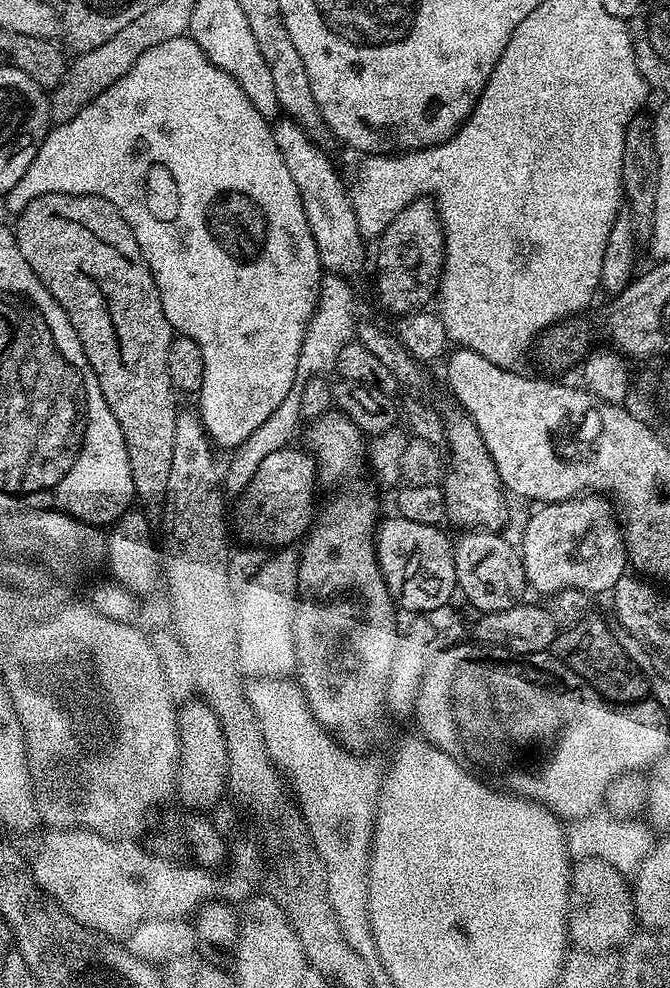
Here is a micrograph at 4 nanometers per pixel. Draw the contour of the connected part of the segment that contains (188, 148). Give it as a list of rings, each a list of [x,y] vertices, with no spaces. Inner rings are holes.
[[[187,35],[170,38],[170,42],[158,42],[158,46],[150,46],[138,62],[118,82],[114,82],[98,98],[94,98],[85,108],[69,120],[61,120],[49,127],[46,138],[34,154],[34,162],[26,166],[26,174],[18,178],[18,183],[8,191],[6,203],[12,214],[18,214],[34,198],[42,194],[86,194],[106,198],[126,218],[130,230],[134,230],[134,238],[138,238],[138,246],[154,274],[154,282],[158,286],[158,294],[162,298],[162,310],[166,310],[166,318],[170,326],[182,336],[194,338],[202,350],[204,377],[198,393],[200,408],[198,415],[204,423],[209,437],[217,445],[224,448],[239,449],[250,434],[262,426],[264,422],[282,404],[296,383],[299,352],[302,350],[304,331],[316,312],[320,298],[320,281],[322,265],[318,246],[312,237],[310,222],[306,222],[306,210],[302,210],[302,198],[298,194],[298,186],[294,186],[294,178],[290,178],[290,170],[286,170],[286,162],[282,162],[282,153],[278,150],[278,142],[274,142],[273,125],[258,110],[254,110],[254,102],[246,98],[242,86],[230,74],[216,68],[214,62]]]

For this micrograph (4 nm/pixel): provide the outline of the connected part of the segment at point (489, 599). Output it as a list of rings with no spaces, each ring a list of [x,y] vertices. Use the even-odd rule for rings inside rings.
[[[469,531],[461,536],[464,537],[460,541],[457,539],[452,549],[459,595],[464,595],[480,614],[510,610],[521,603],[525,599],[524,588],[529,587],[529,582],[524,573],[524,557],[517,545],[503,540],[505,537],[495,532]]]

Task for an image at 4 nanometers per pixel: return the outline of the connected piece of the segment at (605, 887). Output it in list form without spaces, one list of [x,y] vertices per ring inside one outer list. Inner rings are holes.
[[[598,857],[575,861],[568,891],[568,934],[571,943],[586,952],[611,953],[633,938],[632,927],[637,927],[637,924],[634,892],[626,877]]]

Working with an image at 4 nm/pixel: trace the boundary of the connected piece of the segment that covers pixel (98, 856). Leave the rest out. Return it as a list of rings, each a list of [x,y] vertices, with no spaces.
[[[61,828],[47,834],[49,836],[41,842],[36,857],[31,857],[32,879],[60,905],[66,915],[77,920],[83,928],[91,928],[102,936],[124,938],[142,922],[158,918],[184,918],[195,913],[201,904],[213,899],[208,893],[208,888],[212,888],[212,879],[204,880],[204,876],[201,876],[203,868],[184,868],[188,866],[174,860],[164,860],[148,851],[147,847],[140,845],[139,848],[132,844],[136,842],[131,839],[107,840],[105,836],[89,832],[87,828]]]

